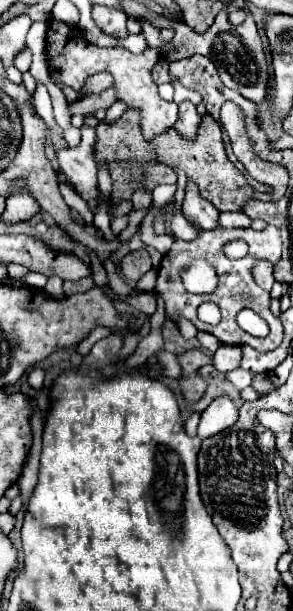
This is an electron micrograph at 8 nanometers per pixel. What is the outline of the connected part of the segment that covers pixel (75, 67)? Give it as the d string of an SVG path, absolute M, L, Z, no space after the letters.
M50 20L48 32L46 32L46 56L48 56L48 68L52 74L58 76L58 86L72 86L76 92L80 92L84 80L90 74L108 70L114 76L114 88L118 94L118 100L124 100L128 108L140 108L142 112L142 132L146 138L152 138L162 132L162 128L170 128L178 118L178 106L174 102L162 100L158 96L158 88L152 82L150 70L158 62L158 52L152 48L146 48L144 54L132 54L124 48L98 48L95 44L86 42L82 32L75 27Z

